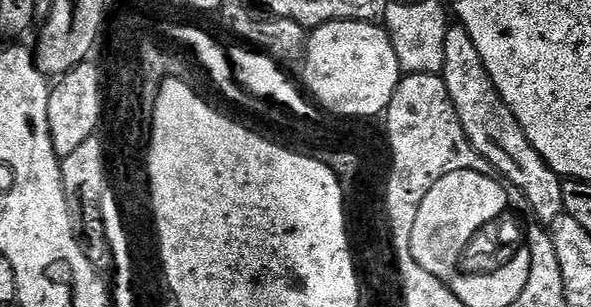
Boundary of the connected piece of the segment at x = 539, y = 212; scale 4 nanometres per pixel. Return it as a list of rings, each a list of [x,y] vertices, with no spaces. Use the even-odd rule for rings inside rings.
[[[452,25],[445,36],[441,77],[449,92],[449,100],[453,100],[453,108],[457,108],[457,120],[461,120],[461,128],[465,128],[465,136],[472,148],[493,164],[499,178],[508,178],[523,193],[539,222],[550,224],[558,220],[564,213],[564,179],[554,174],[533,144],[529,144],[521,124],[497,92],[485,68],[485,60],[481,60],[481,52],[477,52],[473,44],[473,36],[469,36],[461,25]]]

